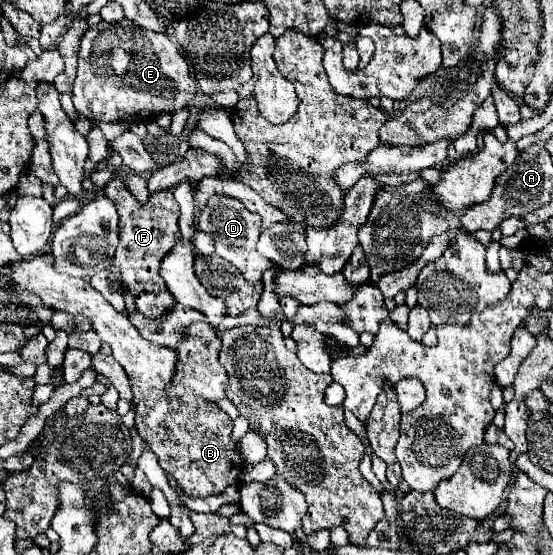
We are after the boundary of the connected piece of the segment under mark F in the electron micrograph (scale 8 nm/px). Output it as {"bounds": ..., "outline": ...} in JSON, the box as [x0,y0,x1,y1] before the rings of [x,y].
{"bounds":[105,173,179,317],"outline":[[[115,173],[105,183],[105,195],[115,201],[119,211],[119,245],[113,257],[113,273],[111,279],[121,279],[131,295],[135,297],[137,311],[145,317],[163,317],[169,313],[169,307],[175,305],[173,295],[167,291],[161,275],[159,275],[159,259],[175,245],[175,235],[179,235],[179,205],[169,189],[155,191],[147,201],[147,207],[139,207],[135,197],[127,191],[127,185],[121,181],[121,175]]]}

